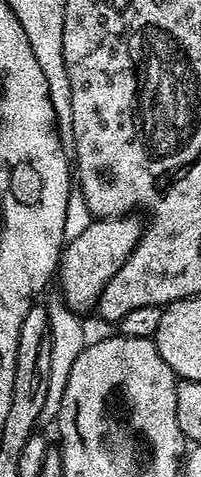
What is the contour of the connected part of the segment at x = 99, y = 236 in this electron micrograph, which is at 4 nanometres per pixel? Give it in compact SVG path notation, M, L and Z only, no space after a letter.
M127 214L123 216L103 216L101 218L94 218L91 219L90 225L88 226L88 230L83 230L83 232L77 236L76 238L70 240L66 245L65 248L61 251L60 255L60 263L57 266L56 272L56 280L62 283L62 296L61 299L64 301L67 308L72 309L72 311L77 312L79 314L85 314L86 311L97 309L98 307L98 299L102 296L102 291L104 290L104 286L108 286L108 282L111 278L114 277L120 270L120 266L124 266L124 262L128 257L132 254L132 250L134 247L138 245L140 242L140 238L142 237L142 233L144 231L144 224L143 221L138 221L139 218L137 215L134 214Z

